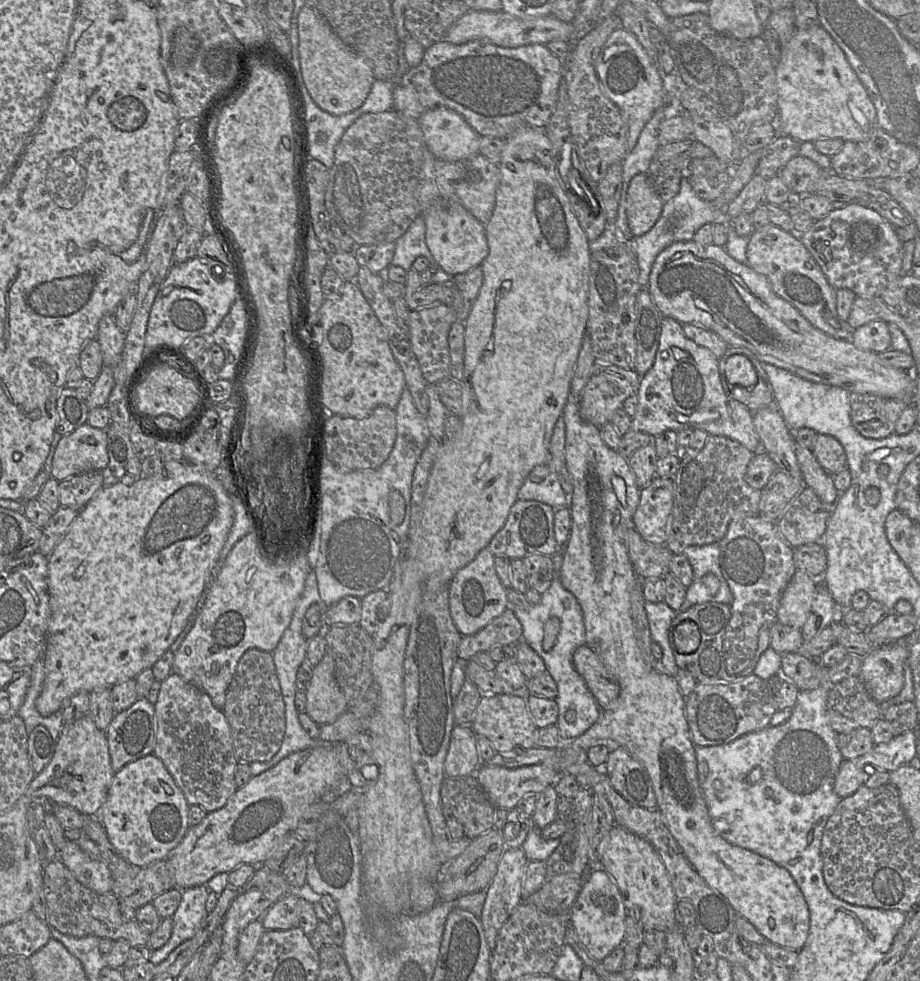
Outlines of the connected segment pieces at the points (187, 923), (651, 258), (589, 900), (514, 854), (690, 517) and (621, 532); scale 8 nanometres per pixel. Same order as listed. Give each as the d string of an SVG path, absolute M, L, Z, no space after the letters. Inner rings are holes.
M206 885L196 886L182 890L180 904L171 917L173 926L168 942L162 947L152 951L149 962L158 965L181 943L193 938L201 922L208 915L206 901L209 894Z
M687 178L681 180L677 195L664 202L663 211L656 224L647 233L635 237L632 235L630 245L636 254L639 265L639 283L641 289L648 288L649 276L656 257L669 245L675 242L690 241L695 232L706 223L726 221L725 209L717 208L711 202L699 198ZM677 220L677 223L673 223Z
M605 870L585 875L585 883L569 913L569 921L588 954L599 962L623 945L626 931L625 902L616 883Z
M521 847L506 848L499 860L480 916L491 951L496 946L499 930L523 901L521 890L528 862Z
M709 435L699 451L681 452L679 469L672 478L674 496L672 512L666 526L667 539L661 545L666 546L674 555L682 555L690 546L719 543L734 519L758 515L761 492L745 481L747 466L754 454L739 442L716 435Z
M570 393L562 413L562 417L565 422L565 461L566 461L566 468L572 478L573 493L571 498L569 499L569 509L571 513L570 536L566 545L564 547L560 547L562 548L560 549L560 551L563 552L563 561L561 565L559 579L563 587L575 596L575 598L578 600L581 606L584 625L585 625L586 645L588 645L601 658L603 663L606 665L606 667L610 670L610 672L616 677L616 679L619 682L620 694L618 699L618 707L616 709L601 710L597 721L586 732L584 732L582 735L578 736L577 738L571 740L567 746L564 746L564 748L560 749L560 752L557 752L555 755L544 760L540 764L522 766L518 768L506 768L501 766L483 764L477 769L474 775L476 776L481 786L483 787L484 791L486 792L492 804L496 808L502 808L510 811L516 807L517 803L522 798L529 795L538 795L542 791L544 791L546 787L555 785L562 776L569 775L568 773L566 773L567 767L569 767L574 763L579 762L580 760L586 760L585 753L590 747L598 744L598 741L616 742L618 745L628 750L631 753L631 755L634 758L636 758L647 770L651 778L653 789L656 795L657 809L662 814L668 829L675 838L676 842L678 843L685 857L687 858L689 863L693 866L693 868L698 872L698 874L706 881L706 883L710 887L718 890L723 896L725 896L732 905L732 907L735 909L735 911L740 915L742 915L745 919L747 919L759 931L759 933L765 937L767 941L779 945L781 947L799 952L806 943L810 930L810 912L800 888L798 887L798 885L796 884L795 880L793 879L792 875L788 872L788 870L779 866L772 860L763 857L753 851L750 851L743 847L727 842L715 831L712 825L708 807L699 781L697 760L695 754L696 746L693 744L691 740L690 730L685 715L685 697L681 694L675 677L656 671L650 664L646 663L646 661L642 657L641 650L637 644L637 640L635 636L635 626L631 616L631 601L630 601L630 595L632 590L636 586L638 586L638 584L641 584L642 579L636 574L633 565L629 559L626 548L626 532L628 531L628 529L634 528L633 516L640 502L641 489L637 486L635 482L635 475L629 466L628 459L622 457L619 453L609 448L604 443L604 441L600 436L599 427L589 422L586 422L581 418L579 412L579 404L580 404L580 395L575 395Z

